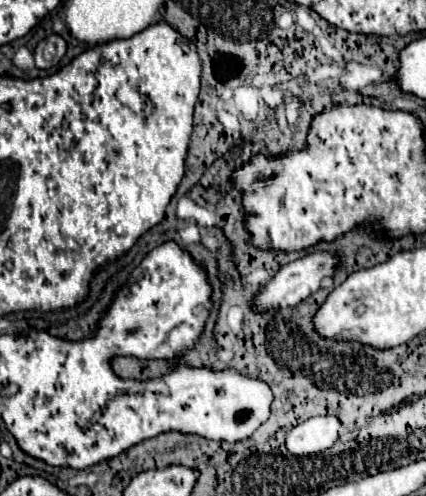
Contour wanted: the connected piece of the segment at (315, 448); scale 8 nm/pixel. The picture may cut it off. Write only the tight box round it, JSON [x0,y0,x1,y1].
[286,417,340,455]

